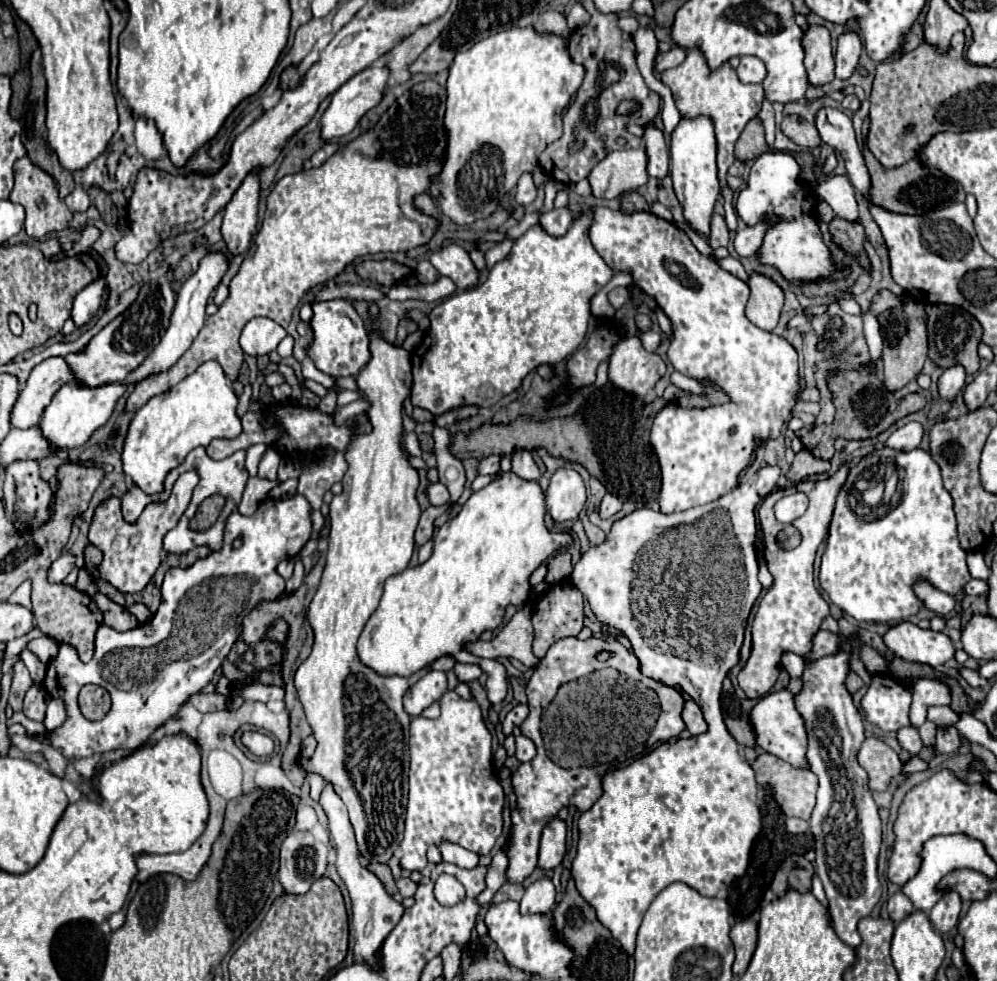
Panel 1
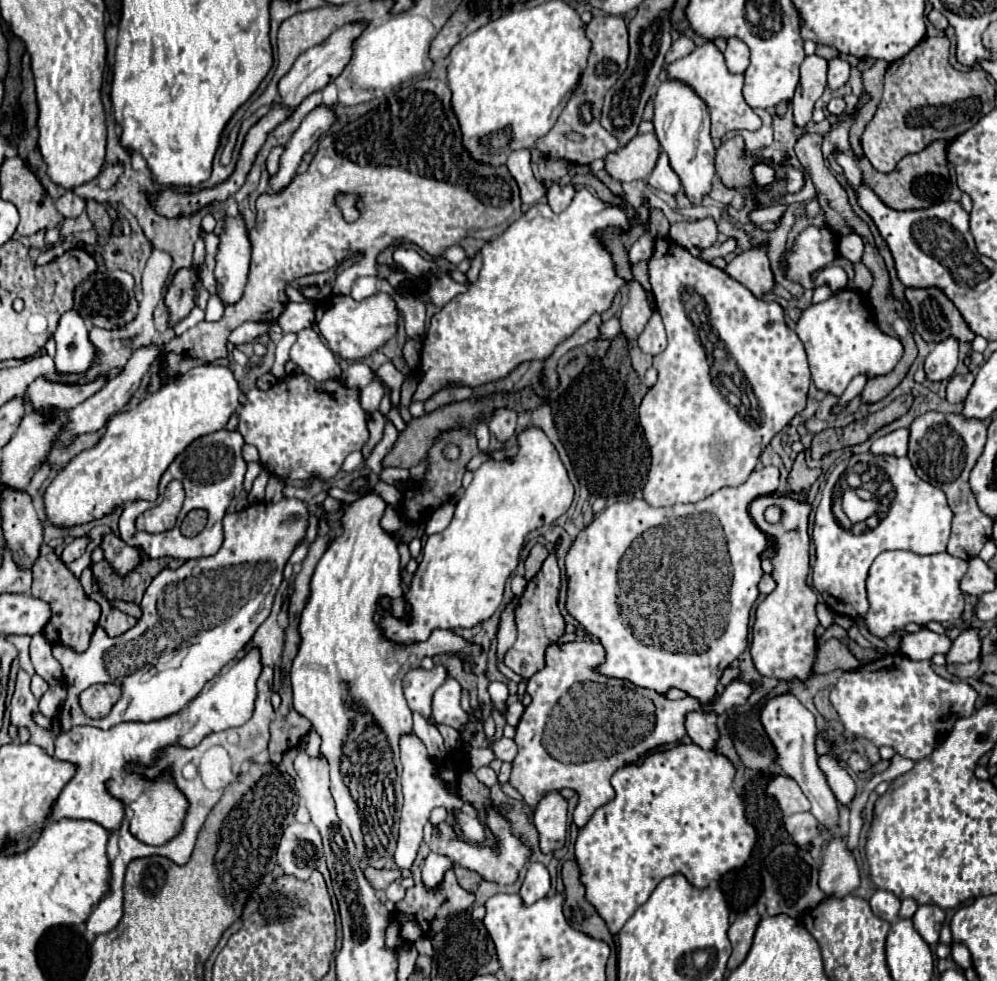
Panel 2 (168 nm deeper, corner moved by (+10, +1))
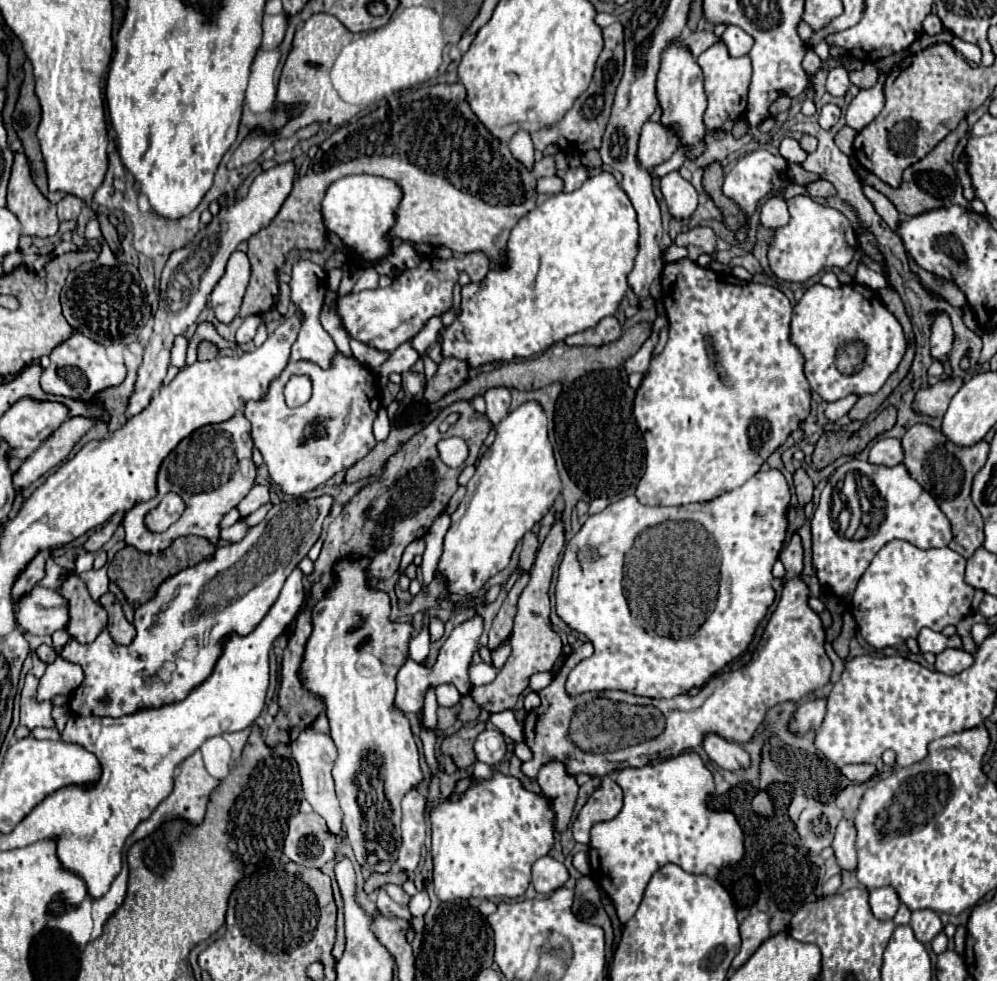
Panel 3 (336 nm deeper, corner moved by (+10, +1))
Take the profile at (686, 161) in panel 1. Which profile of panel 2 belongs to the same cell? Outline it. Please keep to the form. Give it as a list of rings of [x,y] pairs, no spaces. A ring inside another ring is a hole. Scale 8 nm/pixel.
[[[663,80],[655,94],[655,136],[661,148],[669,156],[673,172],[691,200],[691,204],[701,204],[703,196],[711,190],[711,180],[715,176],[715,148],[709,136],[709,110],[705,102],[683,82]]]

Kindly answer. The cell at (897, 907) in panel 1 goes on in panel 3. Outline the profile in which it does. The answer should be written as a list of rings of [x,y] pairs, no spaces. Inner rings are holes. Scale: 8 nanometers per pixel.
[[[885,886],[885,888],[877,888],[877,890],[871,890],[871,896],[869,896],[869,904],[871,904],[871,910],[873,914],[879,918],[879,920],[891,920],[901,904],[897,892],[891,888],[891,886]]]

